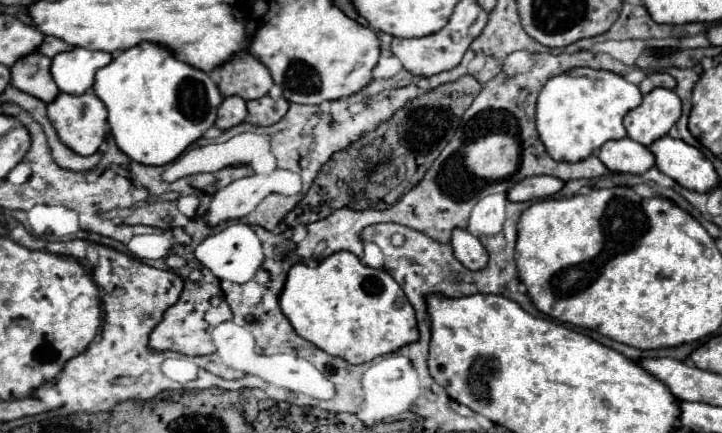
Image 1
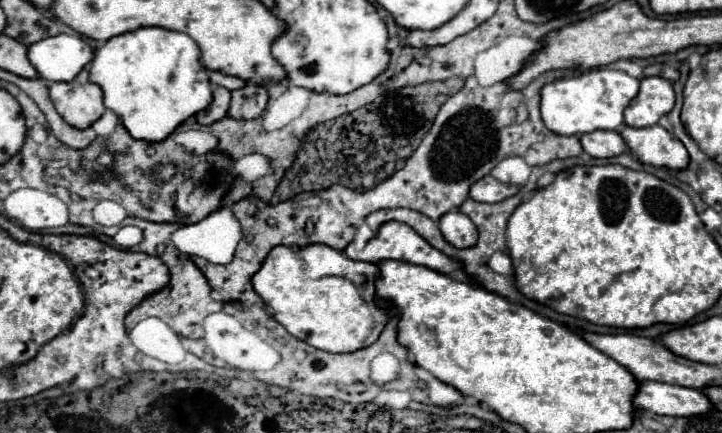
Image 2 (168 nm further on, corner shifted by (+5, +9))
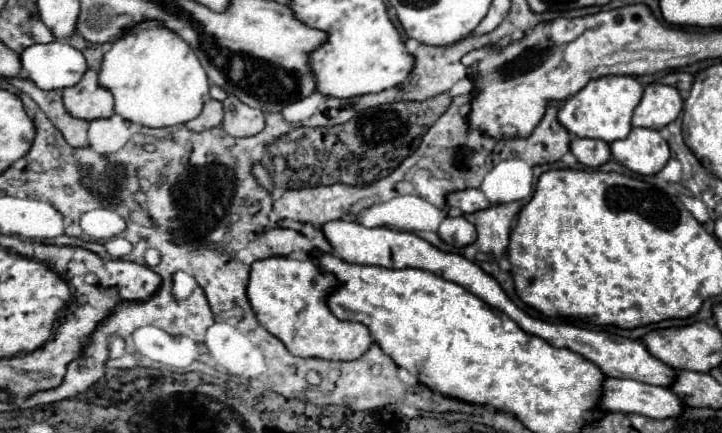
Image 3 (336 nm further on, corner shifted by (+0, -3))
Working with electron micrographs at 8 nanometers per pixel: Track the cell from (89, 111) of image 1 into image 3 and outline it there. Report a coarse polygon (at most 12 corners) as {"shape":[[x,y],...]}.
{"shape":[[93,70],[63,90],[71,116],[87,122],[113,116],[113,96]]}

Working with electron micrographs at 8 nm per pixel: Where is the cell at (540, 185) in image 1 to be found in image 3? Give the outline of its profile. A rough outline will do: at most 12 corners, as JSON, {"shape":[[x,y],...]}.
{"shape":[[479,188],[453,192],[447,196],[451,208],[463,214],[491,208]]}

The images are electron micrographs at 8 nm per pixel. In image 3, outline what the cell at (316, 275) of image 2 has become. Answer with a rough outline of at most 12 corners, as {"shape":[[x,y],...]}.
{"shape":[[313,258],[251,266],[257,320],[291,354],[357,360],[365,324],[339,320],[339,288]]}

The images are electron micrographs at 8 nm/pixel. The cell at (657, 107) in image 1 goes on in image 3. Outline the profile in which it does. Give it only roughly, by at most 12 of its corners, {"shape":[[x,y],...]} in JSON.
{"shape":[[649,84],[633,126],[661,130],[677,120],[677,88]]}

